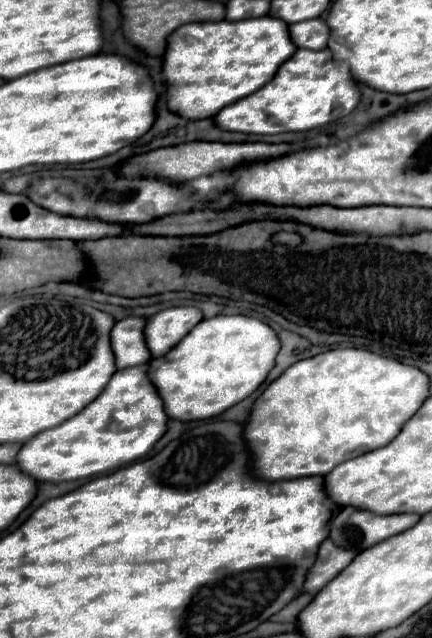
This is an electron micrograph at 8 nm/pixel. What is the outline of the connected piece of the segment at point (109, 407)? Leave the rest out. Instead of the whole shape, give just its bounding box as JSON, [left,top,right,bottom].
[17,364,169,480]

